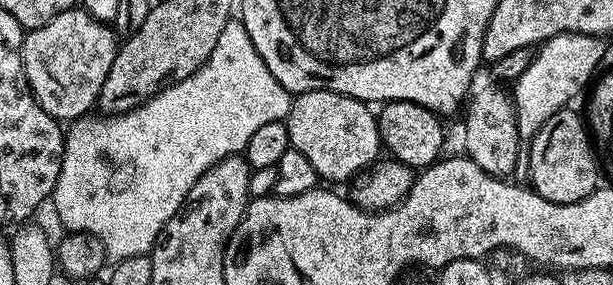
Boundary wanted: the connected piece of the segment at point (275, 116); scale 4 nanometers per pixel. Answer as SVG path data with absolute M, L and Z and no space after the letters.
M231 20L225 25L223 32L219 32L219 40L215 43L211 56L207 56L204 64L191 76L187 76L187 80L179 80L173 86L167 87L166 90L161 90L154 98L149 98L141 105L134 106L126 114L96 116L97 118L86 116L76 119L70 125L73 126L70 130L68 127L65 134L65 151L61 157L61 167L59 168L59 180L51 195L51 206L53 202L54 208L57 209L57 218L66 226L64 228L66 231L75 234L90 234L98 238L103 244L106 259L110 263L122 262L131 256L149 254L153 245L157 243L157 237L167 224L167 220L171 220L171 216L178 214L181 207L185 205L185 198L191 192L195 180L199 180L199 176L203 176L203 172L207 172L219 160L230 158L232 154L241 154L247 140L251 140L252 134L262 124L285 122L289 117L289 109L293 106L293 100L294 95L285 90L283 84L279 84L279 80L275 80L275 76L271 76L271 68L267 68L267 64L263 64L263 56L259 56L255 44L251 44L251 36L247 36L245 25L240 20Z

